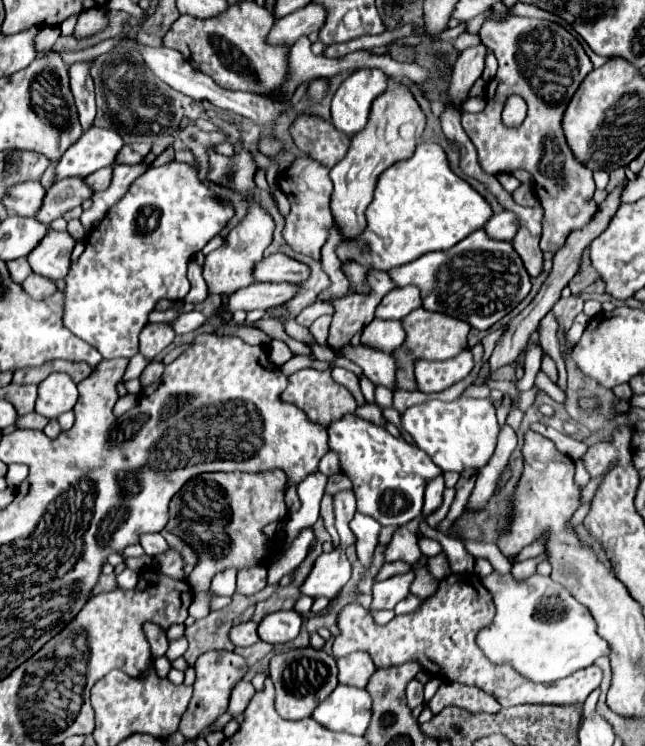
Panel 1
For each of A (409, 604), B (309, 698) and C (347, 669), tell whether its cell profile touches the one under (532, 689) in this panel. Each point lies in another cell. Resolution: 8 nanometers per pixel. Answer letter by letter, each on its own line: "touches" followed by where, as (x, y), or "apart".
A: touches (411, 611)
B: touches (332, 655)
C: touches (365, 652)

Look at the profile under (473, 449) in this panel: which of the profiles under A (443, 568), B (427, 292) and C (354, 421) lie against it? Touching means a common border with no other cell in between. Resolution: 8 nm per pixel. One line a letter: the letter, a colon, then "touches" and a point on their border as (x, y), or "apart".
A: apart
B: apart
C: touches (429, 456)

